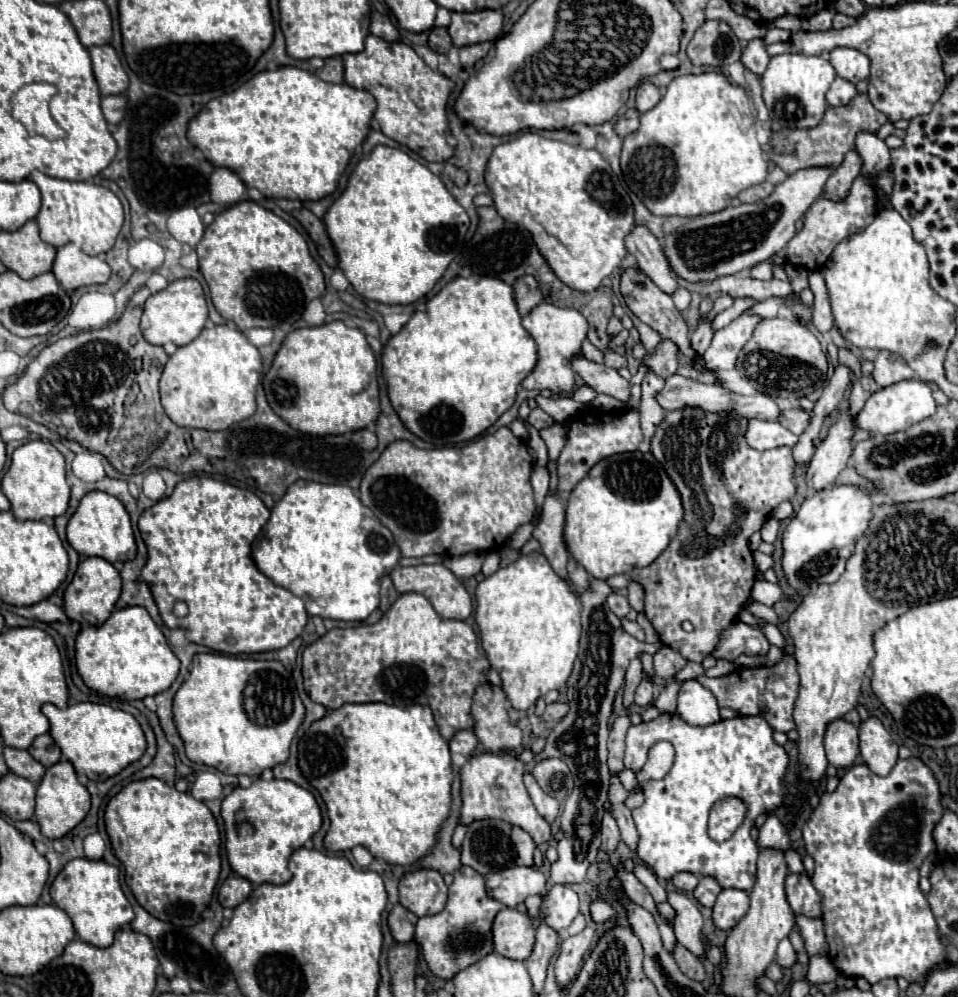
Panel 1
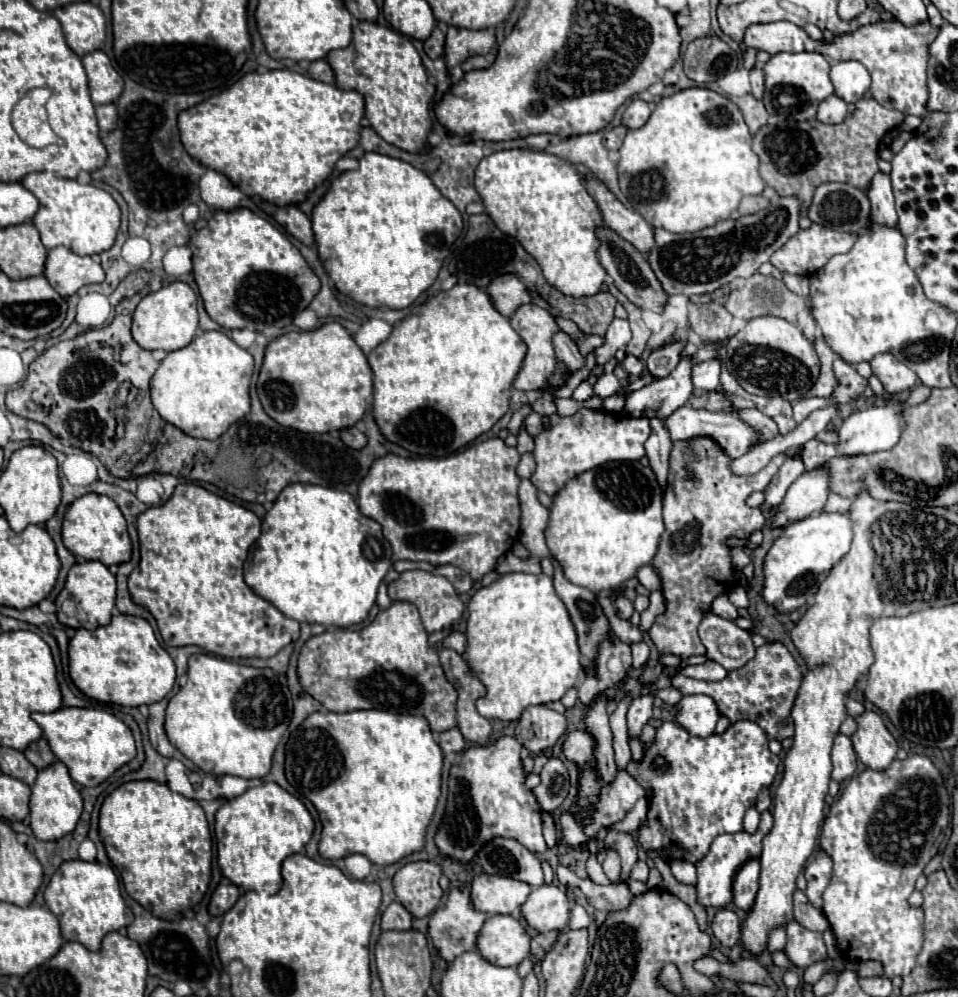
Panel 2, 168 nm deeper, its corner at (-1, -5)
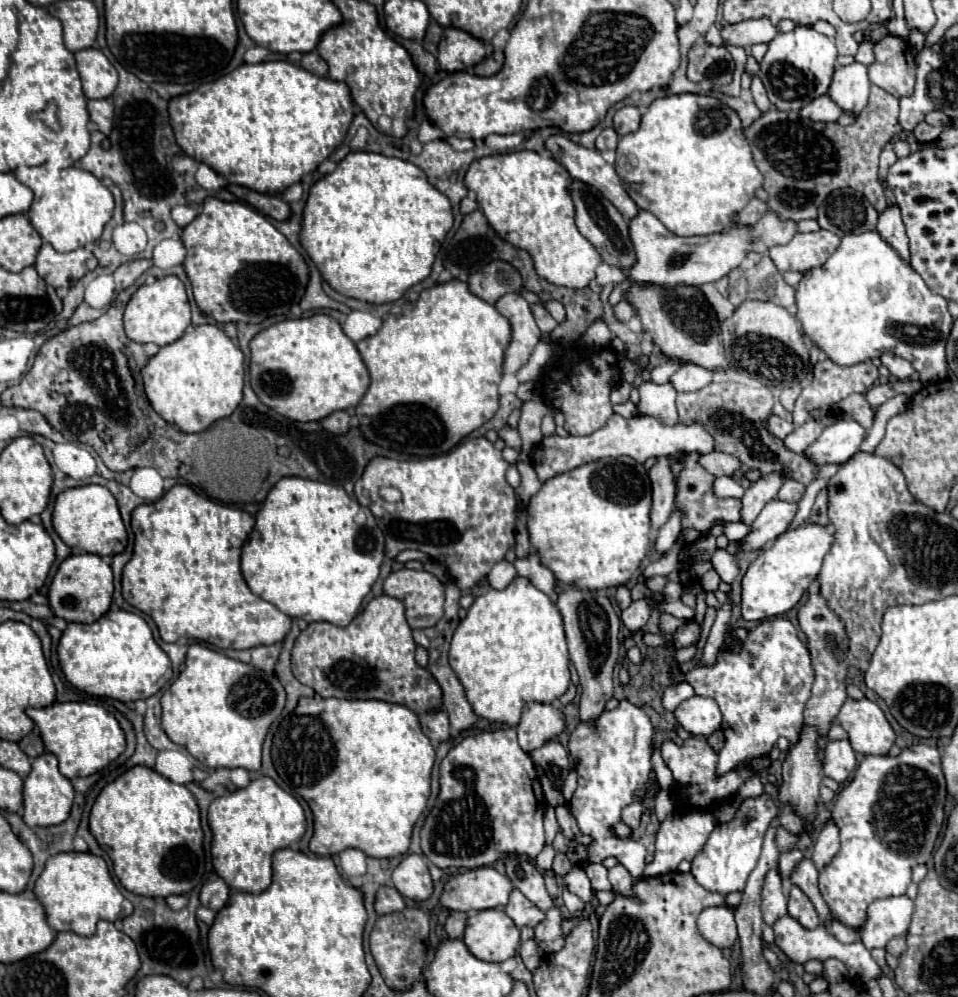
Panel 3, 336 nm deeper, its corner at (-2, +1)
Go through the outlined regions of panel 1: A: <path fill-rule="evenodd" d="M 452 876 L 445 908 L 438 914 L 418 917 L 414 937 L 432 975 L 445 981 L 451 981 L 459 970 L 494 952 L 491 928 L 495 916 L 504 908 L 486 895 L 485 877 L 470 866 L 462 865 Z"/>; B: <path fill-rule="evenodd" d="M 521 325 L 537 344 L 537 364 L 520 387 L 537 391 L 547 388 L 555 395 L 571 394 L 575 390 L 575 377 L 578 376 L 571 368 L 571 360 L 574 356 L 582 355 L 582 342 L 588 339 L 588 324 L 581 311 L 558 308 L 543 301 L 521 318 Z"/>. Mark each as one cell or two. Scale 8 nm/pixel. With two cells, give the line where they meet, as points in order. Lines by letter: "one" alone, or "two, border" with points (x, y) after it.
A: one
B: one

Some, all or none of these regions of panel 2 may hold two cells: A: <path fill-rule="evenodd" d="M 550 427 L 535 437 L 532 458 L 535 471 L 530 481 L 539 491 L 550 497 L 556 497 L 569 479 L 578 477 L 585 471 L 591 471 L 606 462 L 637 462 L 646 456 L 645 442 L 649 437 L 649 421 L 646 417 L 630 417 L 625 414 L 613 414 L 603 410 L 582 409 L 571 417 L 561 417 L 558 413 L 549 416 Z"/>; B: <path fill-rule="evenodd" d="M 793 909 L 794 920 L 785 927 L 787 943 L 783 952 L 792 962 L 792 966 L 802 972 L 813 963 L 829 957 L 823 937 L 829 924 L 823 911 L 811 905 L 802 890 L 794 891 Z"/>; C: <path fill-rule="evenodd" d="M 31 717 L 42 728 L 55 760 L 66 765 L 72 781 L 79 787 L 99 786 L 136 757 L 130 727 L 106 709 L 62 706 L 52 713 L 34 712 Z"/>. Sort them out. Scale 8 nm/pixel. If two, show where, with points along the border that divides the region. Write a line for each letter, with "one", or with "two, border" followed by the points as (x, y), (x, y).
A: one
B: two, border (794, 920), (807, 928), (822, 933)
C: one

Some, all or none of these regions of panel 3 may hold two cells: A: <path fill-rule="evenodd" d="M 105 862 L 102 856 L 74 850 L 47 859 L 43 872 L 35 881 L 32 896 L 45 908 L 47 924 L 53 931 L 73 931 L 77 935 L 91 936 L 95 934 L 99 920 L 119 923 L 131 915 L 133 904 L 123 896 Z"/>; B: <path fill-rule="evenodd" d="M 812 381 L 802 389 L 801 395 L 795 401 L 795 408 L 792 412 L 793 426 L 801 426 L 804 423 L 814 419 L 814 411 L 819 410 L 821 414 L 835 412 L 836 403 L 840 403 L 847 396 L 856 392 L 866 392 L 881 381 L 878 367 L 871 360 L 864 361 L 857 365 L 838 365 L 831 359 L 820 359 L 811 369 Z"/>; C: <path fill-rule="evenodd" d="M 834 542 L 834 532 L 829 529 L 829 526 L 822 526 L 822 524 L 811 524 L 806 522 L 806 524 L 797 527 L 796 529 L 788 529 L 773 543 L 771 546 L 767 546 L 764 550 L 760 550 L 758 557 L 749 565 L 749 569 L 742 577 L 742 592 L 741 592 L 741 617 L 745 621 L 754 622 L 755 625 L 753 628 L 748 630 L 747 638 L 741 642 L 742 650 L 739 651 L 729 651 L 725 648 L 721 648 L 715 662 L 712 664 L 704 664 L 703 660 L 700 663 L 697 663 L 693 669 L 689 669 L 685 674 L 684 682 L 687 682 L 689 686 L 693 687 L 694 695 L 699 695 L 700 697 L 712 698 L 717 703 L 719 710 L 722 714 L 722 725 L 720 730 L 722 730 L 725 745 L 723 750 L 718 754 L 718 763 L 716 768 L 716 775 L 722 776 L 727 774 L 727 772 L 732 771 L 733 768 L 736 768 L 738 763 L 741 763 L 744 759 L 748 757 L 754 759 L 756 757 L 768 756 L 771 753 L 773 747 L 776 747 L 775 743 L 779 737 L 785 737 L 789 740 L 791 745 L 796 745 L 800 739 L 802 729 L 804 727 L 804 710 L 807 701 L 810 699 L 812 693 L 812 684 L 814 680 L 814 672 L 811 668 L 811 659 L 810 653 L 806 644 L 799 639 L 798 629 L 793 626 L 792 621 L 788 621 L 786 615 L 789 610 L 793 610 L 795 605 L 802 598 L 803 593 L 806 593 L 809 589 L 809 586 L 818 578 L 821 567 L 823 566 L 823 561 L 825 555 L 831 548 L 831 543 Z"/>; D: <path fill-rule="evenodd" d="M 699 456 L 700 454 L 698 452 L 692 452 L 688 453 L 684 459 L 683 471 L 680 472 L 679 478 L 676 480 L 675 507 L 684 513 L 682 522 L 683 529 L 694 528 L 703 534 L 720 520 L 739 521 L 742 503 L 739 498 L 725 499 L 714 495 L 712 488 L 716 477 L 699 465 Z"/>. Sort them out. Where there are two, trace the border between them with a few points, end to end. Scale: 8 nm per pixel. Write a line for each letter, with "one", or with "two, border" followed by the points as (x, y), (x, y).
A: one
B: one
C: two, border (785, 616), (776, 615), (761, 619), (755, 623)
D: one

